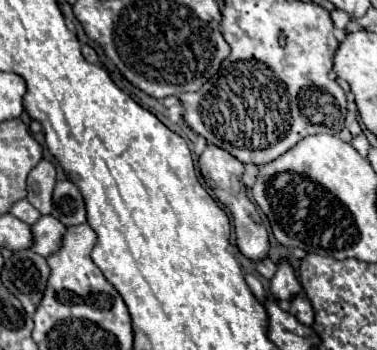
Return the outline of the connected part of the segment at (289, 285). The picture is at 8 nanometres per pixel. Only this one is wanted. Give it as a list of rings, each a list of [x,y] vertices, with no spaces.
[[[281,261],[279,269],[275,273],[275,277],[271,279],[271,293],[279,299],[279,301],[291,301],[301,293],[299,281],[291,269],[289,263]]]

